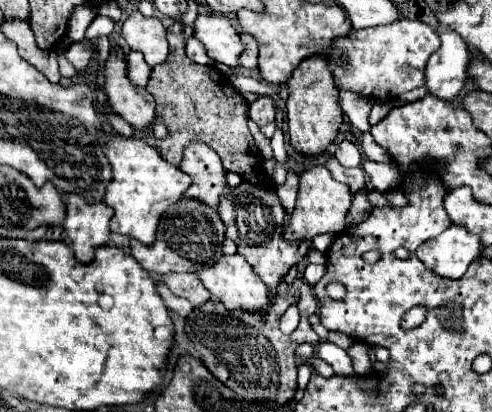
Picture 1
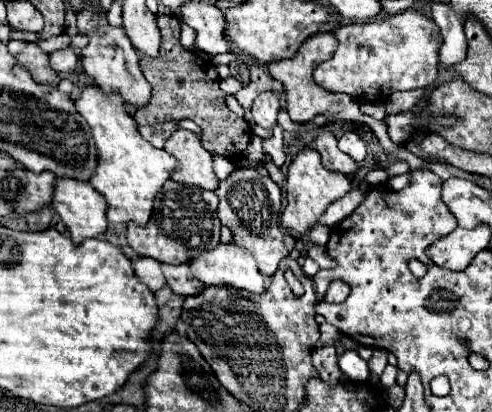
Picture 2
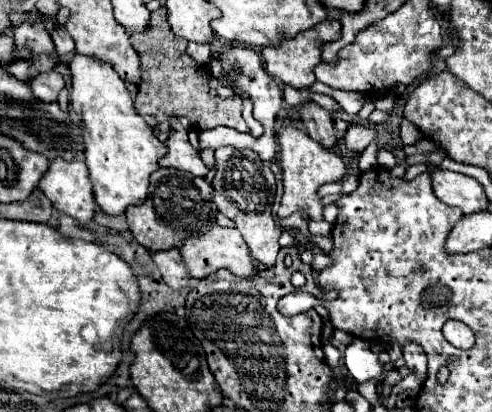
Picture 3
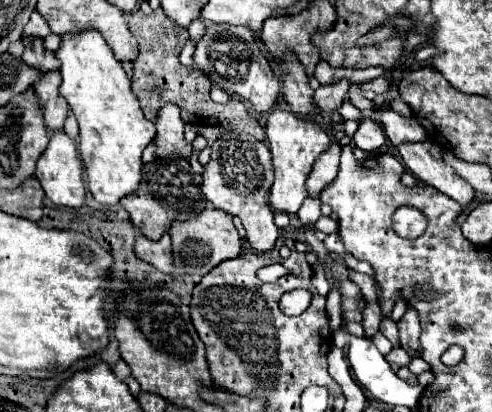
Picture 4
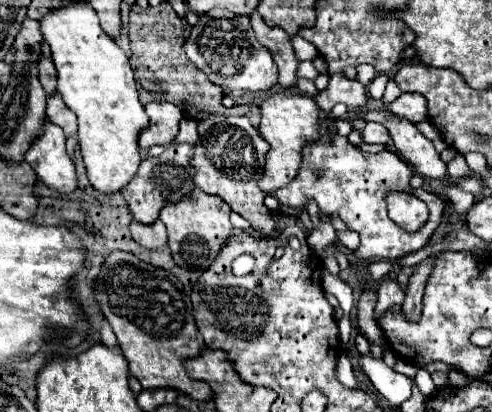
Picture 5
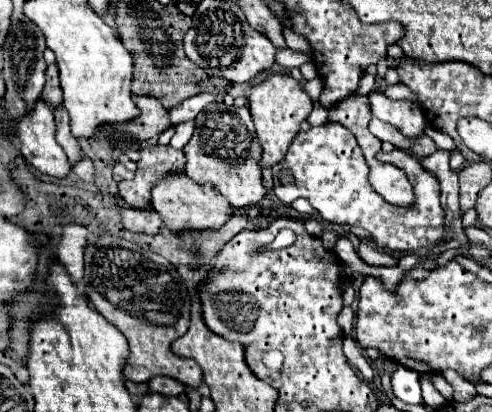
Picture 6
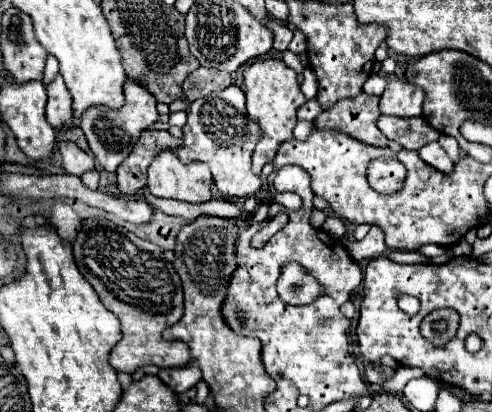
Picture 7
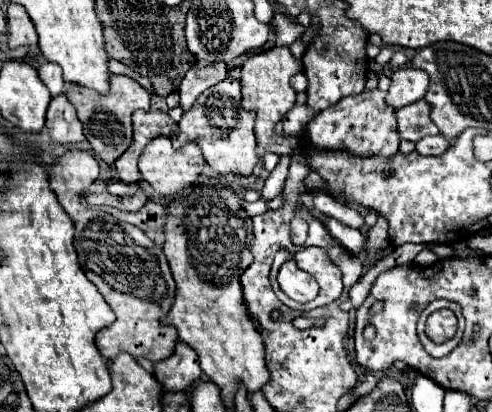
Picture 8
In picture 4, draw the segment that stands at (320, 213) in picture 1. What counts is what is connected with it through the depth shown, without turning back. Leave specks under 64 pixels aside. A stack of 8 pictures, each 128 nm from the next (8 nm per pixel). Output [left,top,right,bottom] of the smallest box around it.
[266,108,338,234]

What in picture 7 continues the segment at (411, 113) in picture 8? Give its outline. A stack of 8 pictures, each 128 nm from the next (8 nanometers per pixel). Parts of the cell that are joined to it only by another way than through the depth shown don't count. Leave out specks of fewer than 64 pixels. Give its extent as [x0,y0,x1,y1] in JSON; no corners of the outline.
[376,116,440,150]

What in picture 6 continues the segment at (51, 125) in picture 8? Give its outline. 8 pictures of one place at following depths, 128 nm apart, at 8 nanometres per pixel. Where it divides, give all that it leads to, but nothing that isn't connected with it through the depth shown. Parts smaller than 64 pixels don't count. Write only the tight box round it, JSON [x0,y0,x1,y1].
[42,64,62,108]

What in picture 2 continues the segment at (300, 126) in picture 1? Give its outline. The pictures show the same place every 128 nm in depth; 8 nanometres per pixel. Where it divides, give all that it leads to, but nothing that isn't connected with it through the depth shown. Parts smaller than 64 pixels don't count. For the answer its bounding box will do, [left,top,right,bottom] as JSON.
[268,34,403,153]

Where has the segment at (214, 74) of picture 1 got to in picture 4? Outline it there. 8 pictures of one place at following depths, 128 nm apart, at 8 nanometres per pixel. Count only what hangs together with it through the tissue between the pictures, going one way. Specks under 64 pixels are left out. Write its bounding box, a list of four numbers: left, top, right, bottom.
[132,10,266,142]

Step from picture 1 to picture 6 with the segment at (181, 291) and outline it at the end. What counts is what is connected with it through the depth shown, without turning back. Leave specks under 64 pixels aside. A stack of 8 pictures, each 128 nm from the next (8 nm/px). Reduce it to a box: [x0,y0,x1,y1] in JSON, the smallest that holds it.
[122,208,162,234]

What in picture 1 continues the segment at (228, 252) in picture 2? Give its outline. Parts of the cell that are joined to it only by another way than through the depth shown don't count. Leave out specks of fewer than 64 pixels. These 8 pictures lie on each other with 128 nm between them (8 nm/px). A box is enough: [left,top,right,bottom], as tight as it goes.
[198,254,270,312]

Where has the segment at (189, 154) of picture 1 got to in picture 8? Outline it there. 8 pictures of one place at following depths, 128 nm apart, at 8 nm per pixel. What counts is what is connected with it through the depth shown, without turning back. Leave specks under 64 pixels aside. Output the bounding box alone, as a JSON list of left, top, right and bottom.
[66,74,152,164]

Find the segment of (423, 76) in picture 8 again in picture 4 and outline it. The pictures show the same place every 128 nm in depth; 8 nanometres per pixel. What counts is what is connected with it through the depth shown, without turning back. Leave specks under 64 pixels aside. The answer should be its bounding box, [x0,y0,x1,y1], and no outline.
[338,101,476,206]

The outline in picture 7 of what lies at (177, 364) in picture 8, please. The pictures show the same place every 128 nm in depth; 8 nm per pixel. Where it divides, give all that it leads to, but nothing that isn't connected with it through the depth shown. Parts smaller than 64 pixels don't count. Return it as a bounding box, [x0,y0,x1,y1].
[158,364,202,394]

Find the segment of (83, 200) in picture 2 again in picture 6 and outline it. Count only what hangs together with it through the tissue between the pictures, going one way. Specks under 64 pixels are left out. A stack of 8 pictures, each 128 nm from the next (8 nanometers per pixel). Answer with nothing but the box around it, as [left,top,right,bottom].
[18,100,70,180]

